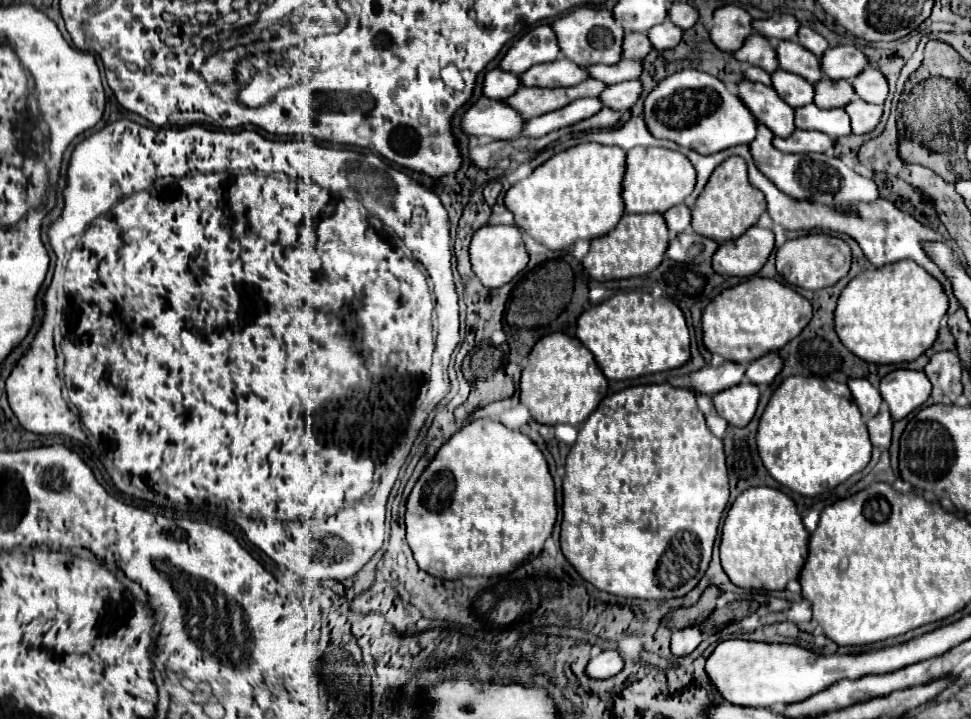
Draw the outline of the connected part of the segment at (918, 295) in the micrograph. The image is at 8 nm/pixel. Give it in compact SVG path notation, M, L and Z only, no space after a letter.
M898 260L884 268L864 270L842 290L834 310L834 330L860 360L872 364L910 362L932 346L946 310L948 298L940 282L912 260Z

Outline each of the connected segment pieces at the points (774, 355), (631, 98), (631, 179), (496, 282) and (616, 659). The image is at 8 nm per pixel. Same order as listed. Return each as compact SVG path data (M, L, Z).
M768 352L766 356L750 362L750 366L746 368L746 378L752 384L770 384L776 374L782 370L782 360L778 352Z
M630 80L630 82L622 82L622 84L614 84L614 86L606 86L604 92L598 96L598 100L602 102L602 106L624 112L628 108L634 106L634 102L638 100L642 88L638 80Z
M632 148L626 152L626 172L622 180L622 200L630 214L664 214L668 208L684 202L696 184L696 170L676 150L668 148Z
M482 226L474 232L470 242L470 262L472 272L486 288L498 288L508 284L518 272L522 272L528 264L528 252L522 242L522 234L518 226Z
M606 650L588 662L586 676L594 680L604 680L616 676L622 668L624 668L624 660L620 658L620 654L616 650Z

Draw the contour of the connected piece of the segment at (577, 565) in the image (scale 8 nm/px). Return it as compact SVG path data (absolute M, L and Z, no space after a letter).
M646 384L646 386L630 386L620 392L608 394L596 412L582 424L578 432L578 440L568 452L566 458L566 474L562 480L562 532L560 532L560 548L566 556L566 560L574 566L574 570L592 586L596 586L602 592L624 596L624 598L644 598L644 600L668 600L668 598L682 598L686 596L700 578L704 576L712 546L716 540L716 530L720 516L728 504L728 470L726 470L726 458L724 458L724 446L722 440L716 438L708 428L704 414L700 412L696 404L696 394L674 388L670 384Z

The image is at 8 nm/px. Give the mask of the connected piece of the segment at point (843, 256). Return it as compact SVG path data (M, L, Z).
M808 234L794 240L786 240L776 250L776 270L792 286L804 290L822 290L826 286L836 284L840 278L848 274L850 258L850 246L842 238L830 234Z

